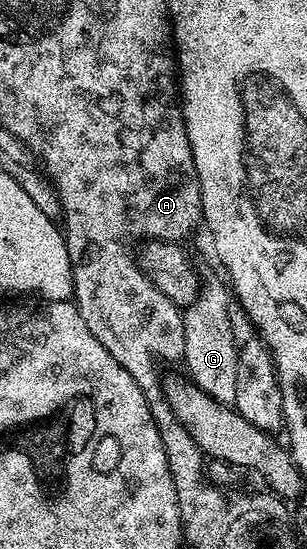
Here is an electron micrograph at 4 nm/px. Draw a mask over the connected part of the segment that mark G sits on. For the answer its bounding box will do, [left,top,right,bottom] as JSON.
[184,273,239,404]

